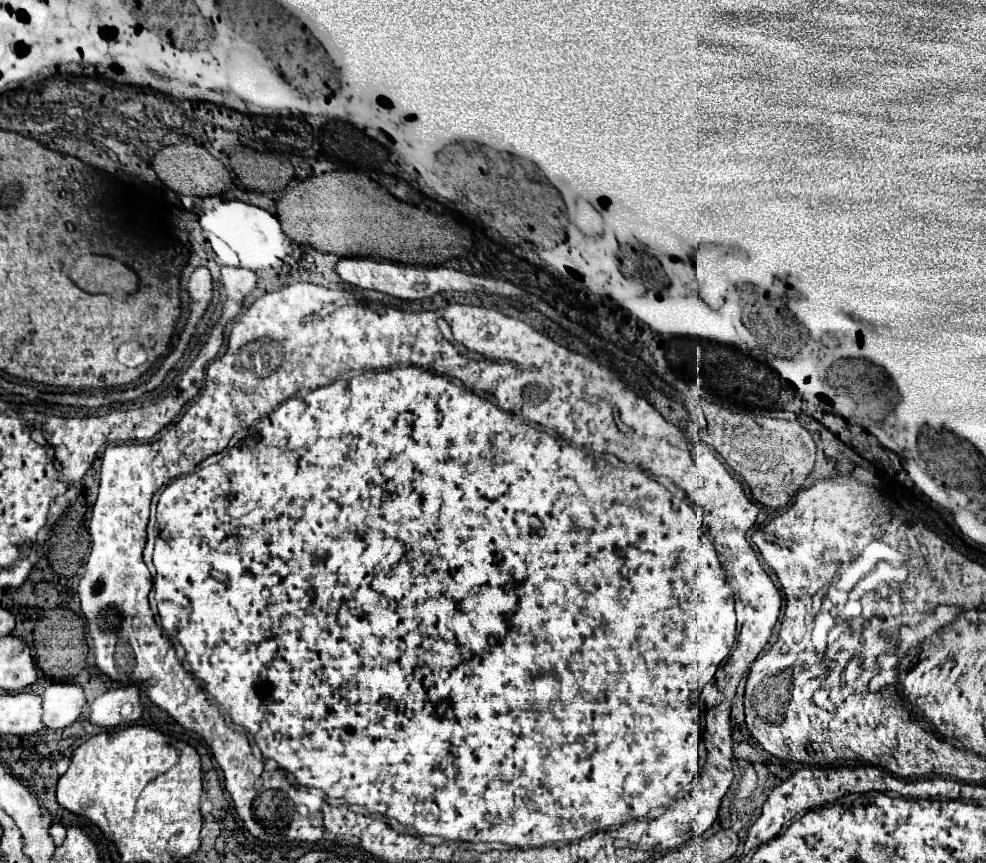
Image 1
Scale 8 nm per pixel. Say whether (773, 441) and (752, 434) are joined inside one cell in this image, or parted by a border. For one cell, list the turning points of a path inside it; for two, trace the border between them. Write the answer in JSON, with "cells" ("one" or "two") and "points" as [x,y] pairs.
{"cells":"one","points":[[762,446]]}

